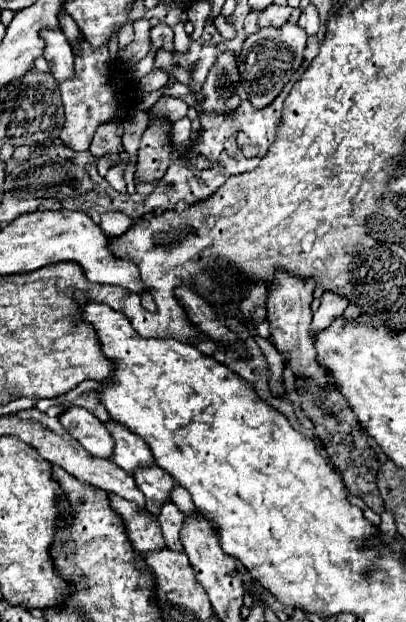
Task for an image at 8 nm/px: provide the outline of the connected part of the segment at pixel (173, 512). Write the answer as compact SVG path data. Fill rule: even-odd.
M167 502L167 504L161 506L159 524L163 528L165 542L171 550L177 550L177 552L183 552L183 546L181 546L181 540L179 540L179 532L181 532L183 522L185 522L185 514L181 514L179 508L173 502Z

